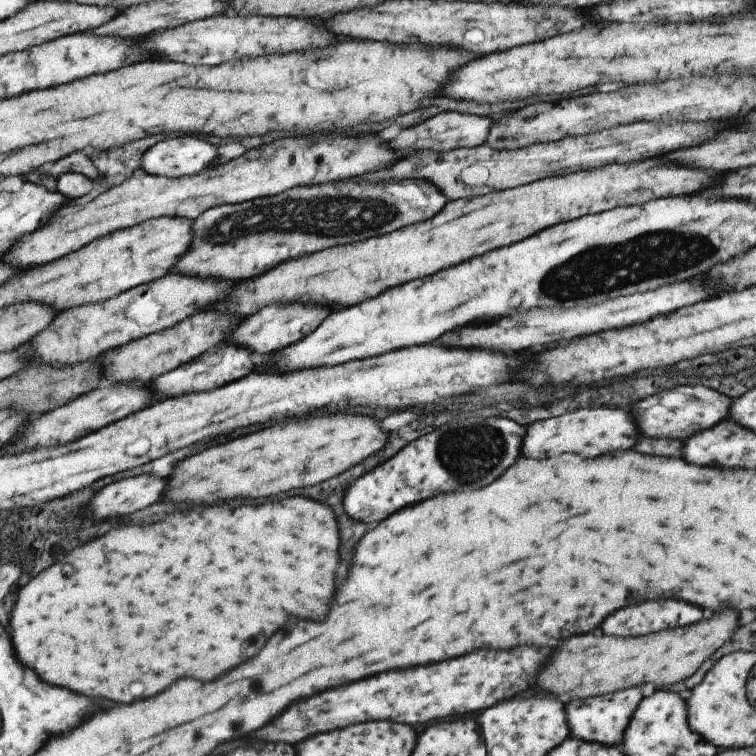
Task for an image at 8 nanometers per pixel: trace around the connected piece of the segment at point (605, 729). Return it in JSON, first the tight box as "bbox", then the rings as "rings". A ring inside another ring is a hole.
{"bbox":[566,688,642,746],"rings":[[[628,688],[622,692],[614,692],[614,694],[606,694],[606,696],[600,695],[596,698],[588,698],[588,700],[576,698],[566,706],[571,736],[586,742],[621,746],[628,723],[640,702],[642,702],[642,690],[640,688]]]}

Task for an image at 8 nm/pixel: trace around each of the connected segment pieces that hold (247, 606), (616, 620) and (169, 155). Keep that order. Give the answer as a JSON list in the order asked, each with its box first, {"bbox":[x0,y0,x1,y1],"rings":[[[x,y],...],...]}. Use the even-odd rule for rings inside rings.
[{"bbox":[12,496,340,702],"rings":[[[292,496],[284,500],[266,502],[260,506],[242,506],[232,510],[226,504],[220,506],[208,506],[202,510],[188,510],[188,512],[176,512],[168,516],[166,520],[152,524],[152,526],[128,526],[110,530],[106,536],[96,538],[88,542],[82,548],[76,548],[70,552],[68,560],[74,566],[74,574],[66,576],[62,572],[62,564],[54,564],[52,568],[40,572],[36,578],[32,578],[18,594],[18,602],[12,610],[12,642],[16,656],[22,664],[36,670],[36,674],[54,686],[68,688],[78,694],[94,696],[94,698],[108,698],[114,702],[134,702],[136,698],[150,698],[158,692],[164,692],[170,684],[174,684],[178,678],[198,678],[202,682],[210,682],[218,676],[222,676],[226,670],[238,666],[240,662],[250,660],[258,650],[268,642],[268,638],[280,630],[290,618],[302,618],[302,620],[322,620],[326,618],[330,610],[330,602],[334,598],[336,590],[336,570],[340,566],[340,536],[338,536],[338,524],[334,518],[334,512],[328,504],[316,502],[312,498],[304,496]],[[132,684],[142,684],[144,696],[132,696]]]},{"bbox":[602,600,702,636],"rings":[[[656,600],[642,602],[614,612],[604,620],[602,632],[614,636],[644,636],[660,630],[668,630],[666,626],[688,626],[700,622],[702,610],[698,606],[686,604],[682,600]]]},{"bbox":[140,136,216,177],"rings":[[[178,136],[152,146],[144,156],[140,172],[163,177],[185,177],[204,171],[216,158],[216,146],[196,136]]]}]

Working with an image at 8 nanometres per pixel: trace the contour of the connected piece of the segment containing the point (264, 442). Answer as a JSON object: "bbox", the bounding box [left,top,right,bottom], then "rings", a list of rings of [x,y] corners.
{"bbox":[168,414,388,506],"rings":[[[332,414],[332,416],[314,416],[306,420],[290,420],[284,424],[276,424],[272,428],[264,428],[260,432],[232,438],[226,444],[210,446],[202,450],[202,454],[184,458],[184,462],[180,460],[168,480],[168,500],[176,504],[188,504],[188,506],[214,504],[218,500],[234,500],[234,498],[256,500],[256,498],[278,496],[294,488],[314,486],[360,464],[362,460],[378,452],[380,446],[386,444],[386,438],[388,434],[378,426],[378,422],[374,418],[364,418],[364,416],[352,418],[348,414]]]}

